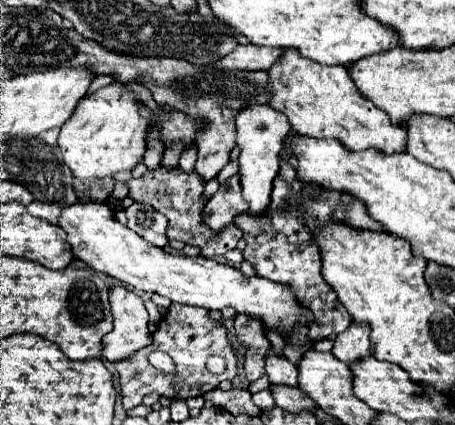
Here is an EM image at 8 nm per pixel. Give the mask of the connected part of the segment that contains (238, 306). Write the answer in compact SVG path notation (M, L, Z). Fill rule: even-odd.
M76 200L76 204L62 208L58 226L68 234L68 244L72 246L76 258L86 262L96 272L104 272L134 286L138 292L156 292L172 302L202 306L206 310L222 310L232 306L236 312L262 320L264 326L274 328L280 334L290 334L290 340L296 344L308 342L306 322L310 320L310 314L300 308L286 284L274 284L272 280L258 276L246 278L240 270L204 256L190 258L184 254L168 254L162 248L142 240L128 226L120 224L114 210L106 202Z

